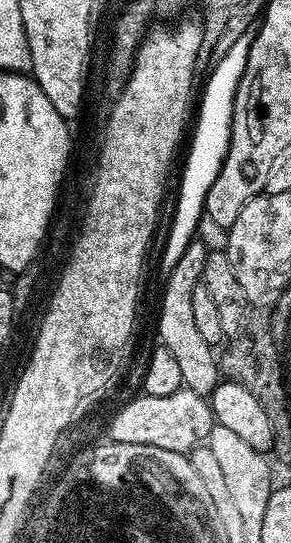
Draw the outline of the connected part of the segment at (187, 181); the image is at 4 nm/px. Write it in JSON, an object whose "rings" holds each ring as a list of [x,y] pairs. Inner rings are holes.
{"rings":[[[258,21],[249,23],[237,36],[230,41],[223,58],[214,63],[215,67],[199,96],[199,112],[197,124],[193,134],[193,140],[189,148],[189,156],[183,166],[183,176],[177,194],[177,204],[172,211],[172,221],[169,226],[169,236],[166,246],[158,259],[160,277],[169,278],[177,261],[183,256],[187,244],[194,239],[194,234],[199,220],[204,217],[206,194],[210,190],[213,180],[217,178],[222,168],[222,160],[229,151],[230,128],[233,123],[234,97],[237,94],[238,84],[241,83],[243,72],[246,70],[247,56],[250,55],[251,44],[255,42],[258,35]]]}

